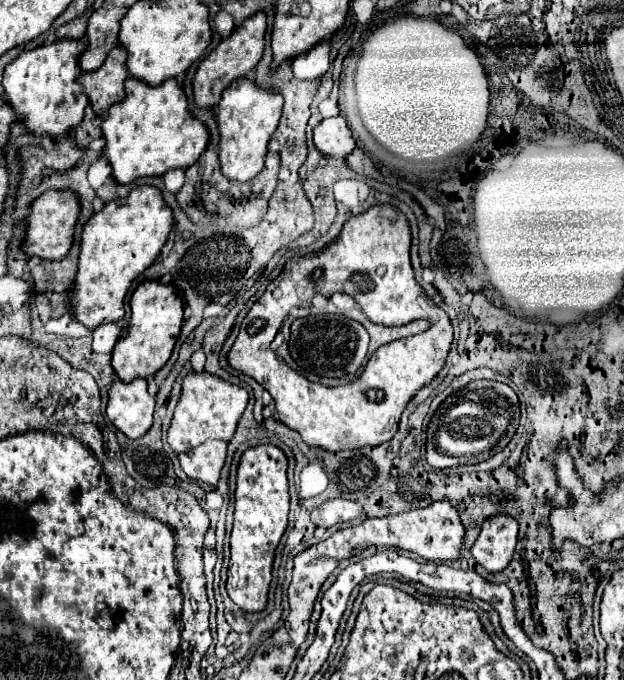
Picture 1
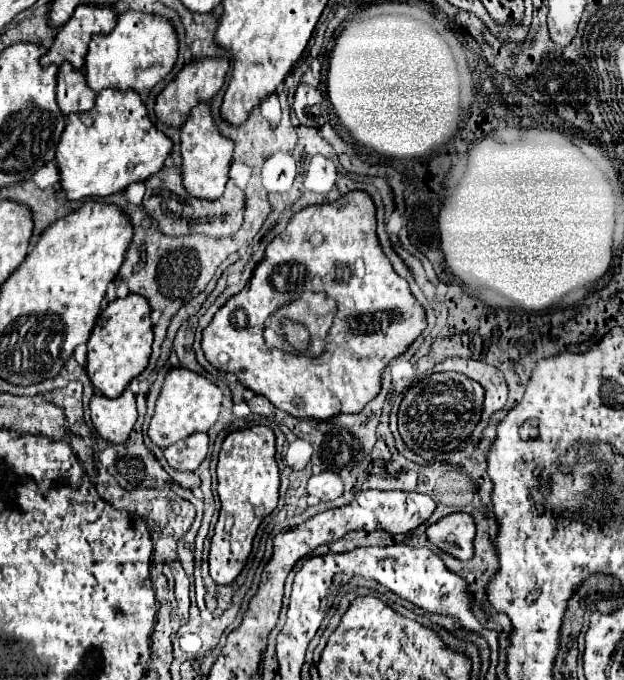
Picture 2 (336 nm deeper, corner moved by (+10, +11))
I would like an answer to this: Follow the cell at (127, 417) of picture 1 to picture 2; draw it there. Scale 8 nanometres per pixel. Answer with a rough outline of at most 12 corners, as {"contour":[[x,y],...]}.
{"contour":[[130,389],[116,399],[96,393],[90,419],[110,443],[124,443],[136,423]]}

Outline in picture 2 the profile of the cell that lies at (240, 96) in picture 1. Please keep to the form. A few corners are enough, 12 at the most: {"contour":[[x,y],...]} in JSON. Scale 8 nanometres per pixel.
{"contour":[[210,103],[182,125],[182,175],[190,195],[218,199],[234,141]]}

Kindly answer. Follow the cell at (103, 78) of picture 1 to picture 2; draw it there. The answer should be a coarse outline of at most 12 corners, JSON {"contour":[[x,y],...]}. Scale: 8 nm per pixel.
{"contour":[[60,65],[56,99],[64,115],[96,105],[86,77]]}

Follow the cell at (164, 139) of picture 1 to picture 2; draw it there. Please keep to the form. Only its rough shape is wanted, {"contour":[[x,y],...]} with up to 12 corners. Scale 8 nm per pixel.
{"contour":[[104,89],[56,149],[68,199],[162,169],[172,141],[138,93]]}

